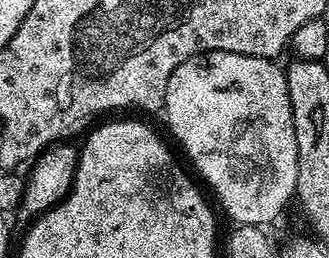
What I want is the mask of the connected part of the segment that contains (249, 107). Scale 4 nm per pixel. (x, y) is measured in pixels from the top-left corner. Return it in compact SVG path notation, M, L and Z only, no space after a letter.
M210 50L201 52L195 58L187 58L181 66L176 66L168 78L166 92L164 93L163 117L168 117L168 126L172 129L174 137L180 141L182 149L188 153L190 161L196 165L196 170L208 181L210 189L216 193L220 206L233 218L233 223L242 226L267 227L293 201L298 180L298 140L294 132L294 116L288 95L288 75L283 65L277 64L271 58L255 58L249 54L235 54L229 50Z

